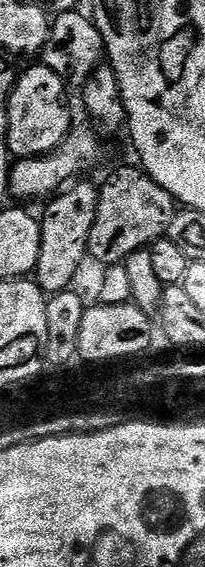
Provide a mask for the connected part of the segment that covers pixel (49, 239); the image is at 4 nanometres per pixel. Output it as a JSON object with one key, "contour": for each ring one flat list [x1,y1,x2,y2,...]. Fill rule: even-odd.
{"contour":[[79,180,68,185,62,192,56,193,46,203,47,211,41,214,41,256,35,265,34,277,43,293,50,296,59,294,70,287,81,260,89,255,89,232,93,232,93,220,97,216,99,191,91,180],[52,201,52,202,51,202],[51,202,51,203,50,203]]}

